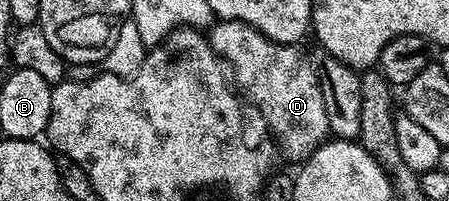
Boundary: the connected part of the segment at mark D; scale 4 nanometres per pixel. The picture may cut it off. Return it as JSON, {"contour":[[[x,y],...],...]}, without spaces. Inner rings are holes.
{"contour":[[[218,19],[208,29],[207,39],[213,53],[231,69],[232,83],[243,96],[245,91],[244,99],[249,99],[261,111],[287,159],[304,162],[320,144],[330,139],[327,106],[323,106],[317,65],[300,52],[300,47],[276,44],[255,30],[255,26],[247,26],[238,20]]]}

